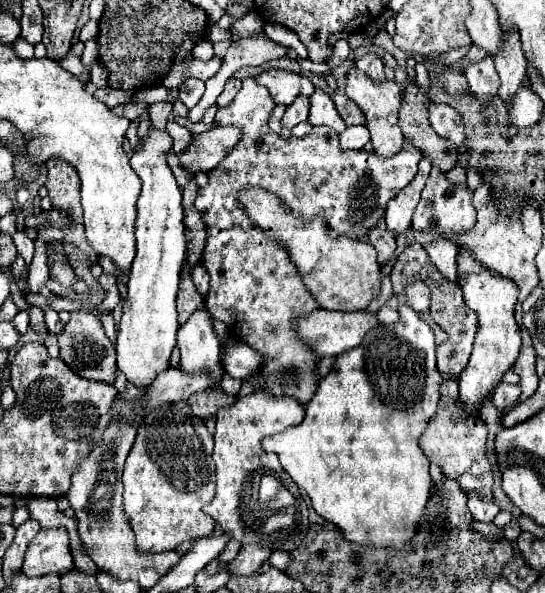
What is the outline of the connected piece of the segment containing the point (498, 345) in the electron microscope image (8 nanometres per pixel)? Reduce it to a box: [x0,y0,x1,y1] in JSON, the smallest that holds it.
[458,248,520,410]

